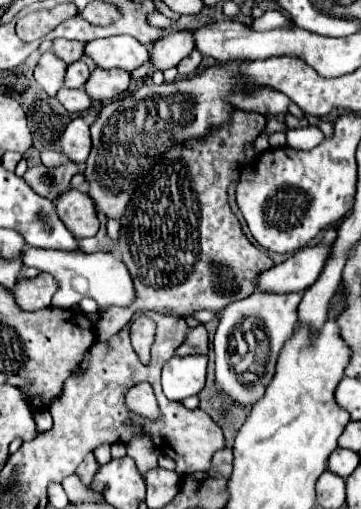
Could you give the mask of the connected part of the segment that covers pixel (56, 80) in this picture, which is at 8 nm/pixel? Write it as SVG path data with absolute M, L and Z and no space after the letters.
M45 52L39 64L35 66L35 80L49 96L55 96L57 90L63 86L65 70L67 70L67 64L63 60L59 60L53 52Z

